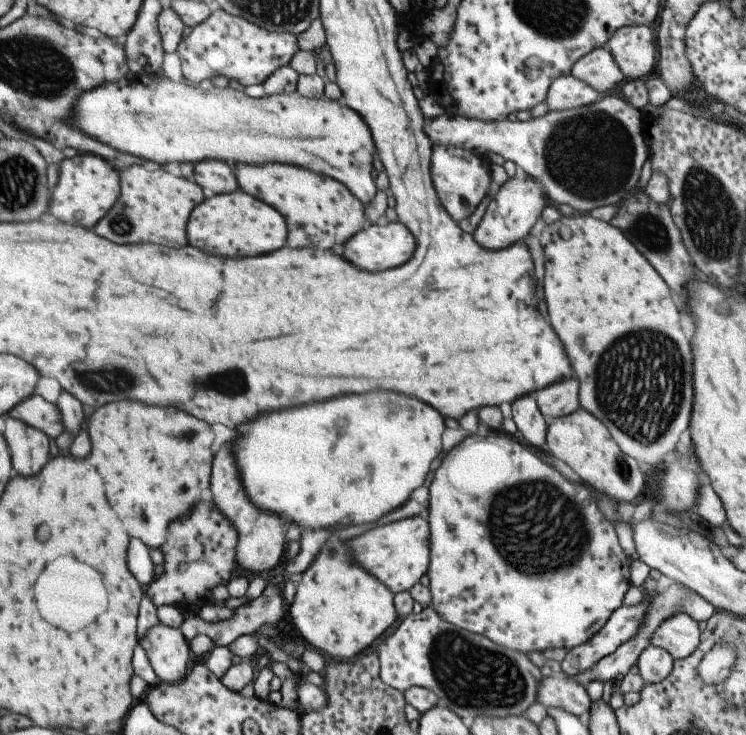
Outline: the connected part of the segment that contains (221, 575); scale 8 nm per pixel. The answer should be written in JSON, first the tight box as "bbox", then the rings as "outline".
{"bbox":[144,500,237,613],"outline":[[[212,500],[197,501],[186,514],[167,526],[166,540],[159,547],[163,556],[163,571],[144,588],[145,596],[156,606],[175,605],[197,613],[206,609],[211,590],[237,576],[235,527]]]}

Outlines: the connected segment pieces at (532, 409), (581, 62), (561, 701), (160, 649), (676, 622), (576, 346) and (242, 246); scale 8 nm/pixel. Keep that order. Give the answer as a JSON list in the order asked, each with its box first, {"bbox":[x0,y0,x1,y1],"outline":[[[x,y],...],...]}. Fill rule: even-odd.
[{"bbox":[510,396,547,450],"outline":[[[521,396],[515,402],[511,402],[510,410],[515,426],[523,438],[523,443],[527,447],[534,446],[542,450],[547,423],[539,412],[535,400],[531,396]]]},{"bbox":[570,46,624,93],"outline":[[[605,46],[590,50],[578,58],[573,63],[570,74],[586,82],[598,93],[609,92],[624,77]]]},{"bbox":[535,673,590,718],"outline":[[[552,673],[541,677],[535,691],[535,700],[541,706],[559,707],[580,718],[586,716],[590,707],[585,689],[563,673]]]},{"bbox":[138,622,189,683],"outline":[[[157,622],[146,630],[144,637],[138,638],[138,645],[144,650],[155,676],[161,682],[176,683],[185,676],[189,664],[189,647],[188,641],[178,628]]]},{"bbox":[649,613,700,660],"outline":[[[675,613],[654,630],[649,645],[665,649],[672,660],[689,656],[700,641],[696,622],[685,613]]]},{"bbox":[541,213,693,468],"outline":[[[588,213],[574,214],[570,217],[563,217],[556,222],[548,224],[541,232],[541,242],[545,246],[545,254],[547,254],[547,262],[545,262],[545,278],[543,278],[543,292],[545,292],[545,304],[547,304],[547,316],[549,316],[549,324],[553,328],[553,332],[557,334],[561,346],[565,348],[565,354],[571,362],[572,374],[578,382],[578,401],[580,408],[593,414],[611,434],[611,438],[617,443],[619,450],[627,456],[631,456],[635,460],[647,462],[651,464],[651,468],[655,464],[661,464],[661,456],[665,456],[667,452],[671,454],[673,446],[679,440],[679,434],[687,428],[687,420],[689,420],[689,412],[691,412],[691,398],[693,398],[693,390],[691,390],[691,352],[689,352],[689,340],[685,338],[681,326],[679,326],[679,310],[671,298],[669,288],[665,286],[663,278],[659,278],[659,274],[651,268],[649,262],[645,262],[645,258],[629,244],[629,240],[622,230],[617,230],[613,226],[609,226],[607,222],[595,220]]]},{"bbox":[186,189,286,258],"outline":[[[239,189],[203,199],[191,210],[186,224],[187,244],[205,254],[219,254],[225,258],[259,256],[286,244],[286,220],[271,206]]]}]

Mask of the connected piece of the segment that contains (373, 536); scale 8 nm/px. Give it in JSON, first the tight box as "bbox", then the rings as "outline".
{"bbox":[345,517,430,594],"outline":[[[425,517],[408,518],[377,526],[345,542],[348,555],[366,573],[371,573],[392,594],[408,591],[419,578],[426,574],[429,564],[430,528]]]}

